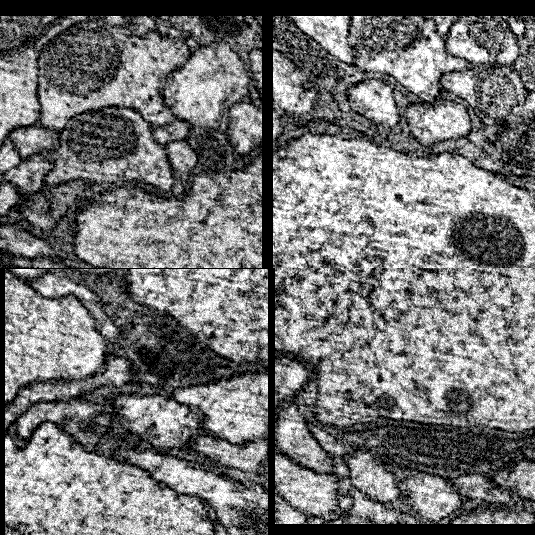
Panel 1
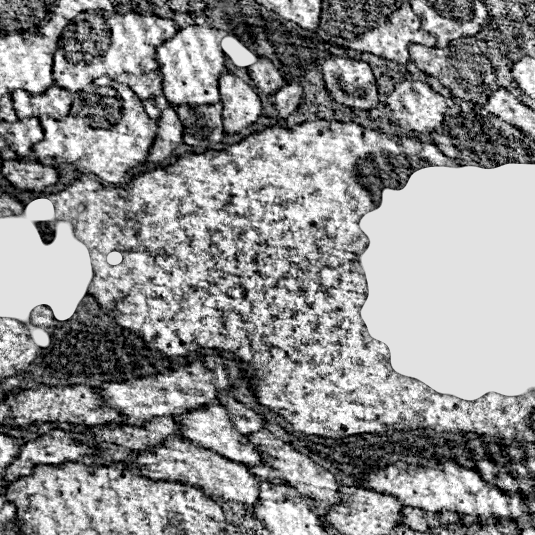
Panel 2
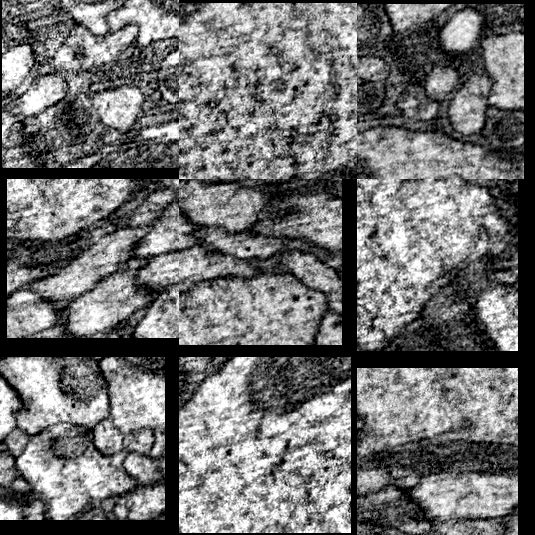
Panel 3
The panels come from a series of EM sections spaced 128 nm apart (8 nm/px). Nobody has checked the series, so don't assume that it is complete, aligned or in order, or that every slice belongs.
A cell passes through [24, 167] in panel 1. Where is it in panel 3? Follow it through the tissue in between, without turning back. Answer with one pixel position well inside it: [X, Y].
[143, 469]

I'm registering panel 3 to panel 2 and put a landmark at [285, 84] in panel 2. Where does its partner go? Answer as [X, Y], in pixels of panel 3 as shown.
[416, 87]

